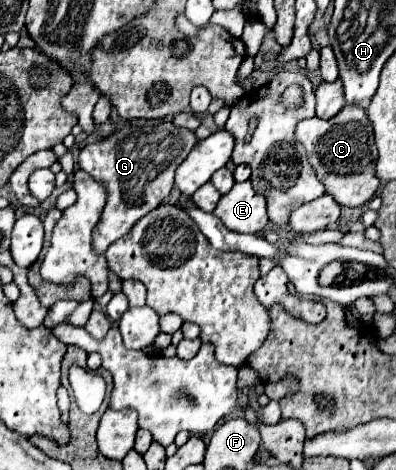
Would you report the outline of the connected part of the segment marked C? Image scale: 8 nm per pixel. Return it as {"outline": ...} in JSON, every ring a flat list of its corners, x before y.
{"outline":[[344,106,330,120,320,120,316,116,302,120,296,126,296,138,306,148,308,162,316,170,318,180,340,206,362,206,372,200,380,186,380,180,376,178,378,150,372,124,362,106]]}

